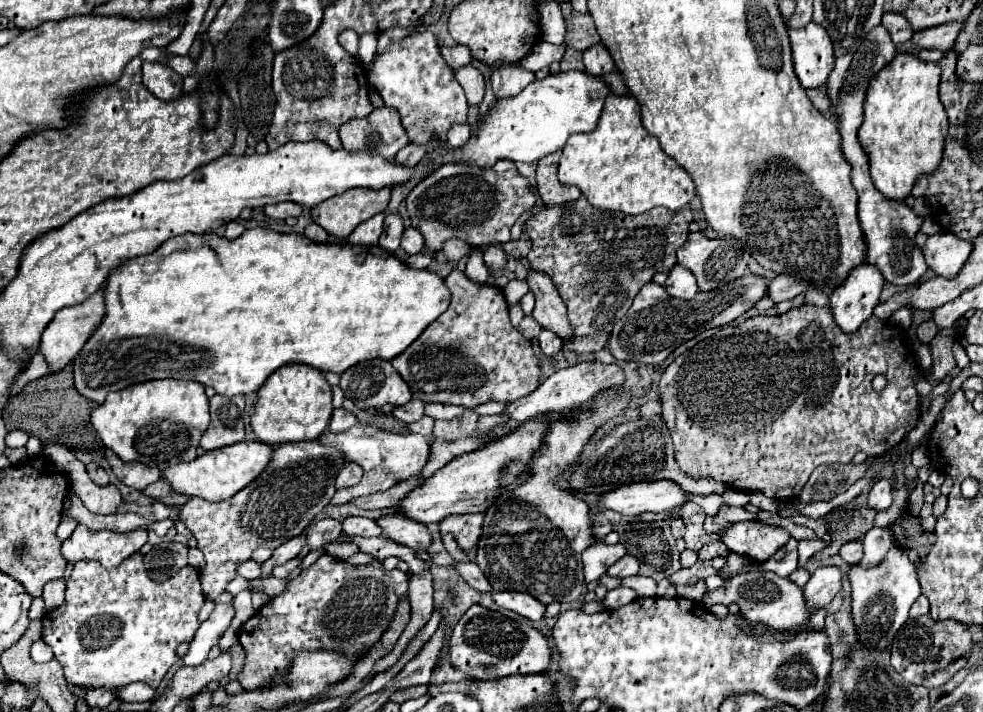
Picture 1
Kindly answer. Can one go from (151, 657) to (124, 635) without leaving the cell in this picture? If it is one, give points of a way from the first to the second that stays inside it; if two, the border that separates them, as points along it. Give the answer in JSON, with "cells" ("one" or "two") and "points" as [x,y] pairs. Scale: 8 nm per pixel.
{"cells":"one","points":[[139,644]]}

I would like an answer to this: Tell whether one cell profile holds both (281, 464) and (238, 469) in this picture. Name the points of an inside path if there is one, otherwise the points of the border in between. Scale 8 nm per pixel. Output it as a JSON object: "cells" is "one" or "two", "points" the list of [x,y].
{"cells":"two","points":[[189,498],[199,497],[206,501],[218,502],[233,497],[238,491],[245,489],[269,466],[269,462],[274,454],[274,446]]}

